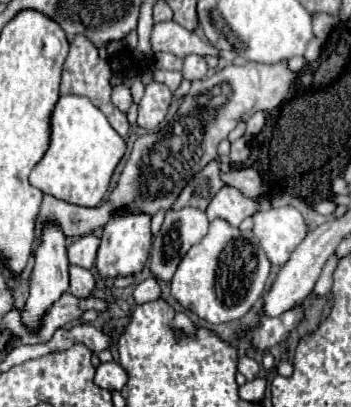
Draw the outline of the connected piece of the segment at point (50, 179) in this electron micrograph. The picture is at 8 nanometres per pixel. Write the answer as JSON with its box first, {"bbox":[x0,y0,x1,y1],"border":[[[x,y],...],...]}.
{"bbox":[30,96,124,208],"border":[[[60,96],[50,116],[50,146],[30,172],[30,184],[58,200],[94,208],[106,194],[112,172],[124,156],[124,150],[124,138],[88,98]]]}

